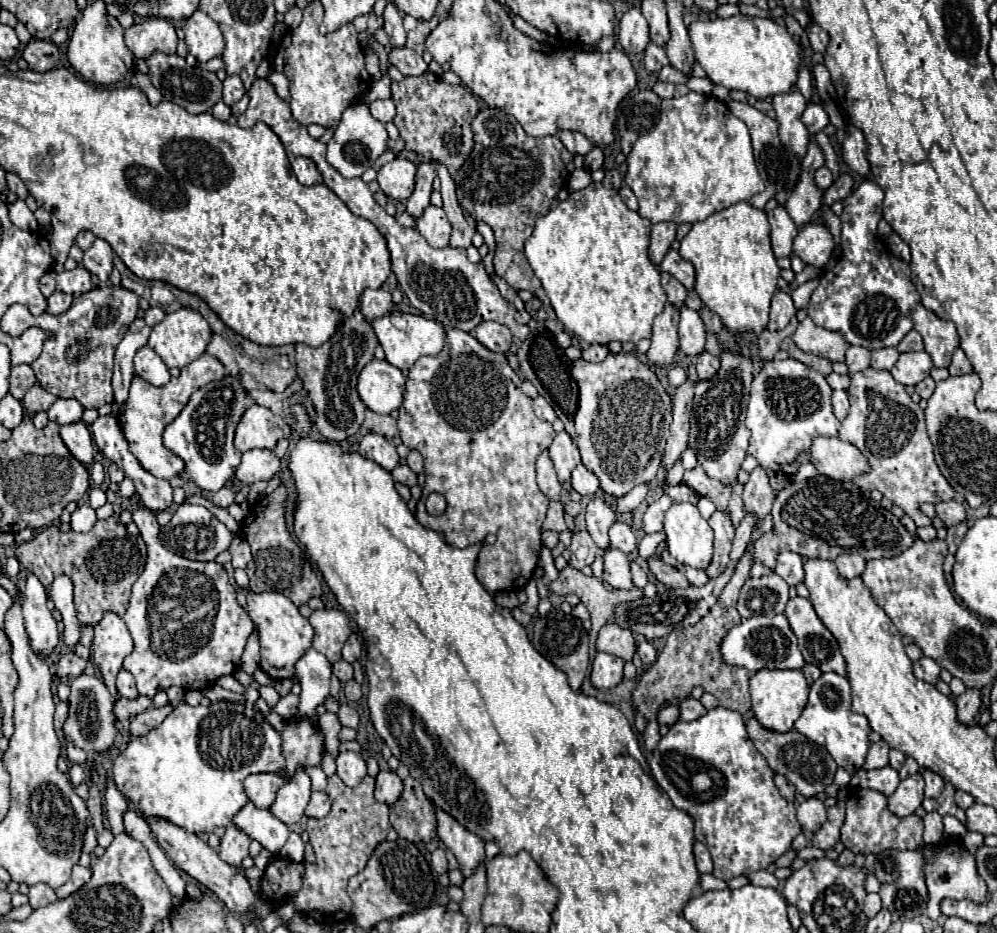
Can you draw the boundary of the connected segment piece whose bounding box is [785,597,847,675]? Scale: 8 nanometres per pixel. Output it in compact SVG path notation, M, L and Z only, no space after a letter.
M803 597L791 599L785 607L785 615L799 639L799 649L807 663L817 665L823 673L829 673L829 671L837 675L847 673L845 657L841 655L835 637L821 623L809 599L803 599Z

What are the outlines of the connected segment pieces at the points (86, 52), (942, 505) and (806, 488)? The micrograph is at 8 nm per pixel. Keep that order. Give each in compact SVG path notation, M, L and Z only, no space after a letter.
M95 1L83 9L81 21L77 21L73 35L69 39L67 59L71 67L89 83L95 85L113 85L127 75L127 63L133 63L133 53L127 49L123 41L123 27L115 17L109 17L103 1Z
M951 499L951 501L939 501L935 505L935 511L937 511L937 517L949 527L949 525L955 525L959 521L965 521L965 509L963 509L963 503L959 499Z
M815 475L801 483L791 483L773 503L773 529L761 535L753 549L753 559L765 567L775 567L775 557L781 549L795 551L803 557L835 559L843 551L857 551L861 557L879 559L893 557L907 549L913 539L899 519L879 507L871 497L863 495L861 489L851 481L835 481L823 475Z

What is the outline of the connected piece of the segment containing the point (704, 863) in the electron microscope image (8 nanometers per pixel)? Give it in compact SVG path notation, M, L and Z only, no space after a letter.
M695 841L693 845L693 855L695 855L695 861L697 861L697 869L699 873L711 873L713 871L713 863L711 863L711 855L707 851L707 847L699 841Z

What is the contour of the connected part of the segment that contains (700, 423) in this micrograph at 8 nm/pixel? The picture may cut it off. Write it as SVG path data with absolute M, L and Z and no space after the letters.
M721 349L719 371L707 381L699 381L695 387L689 447L697 453L697 461L699 465L703 465L709 477L721 481L735 481L741 461L747 455L751 433L745 425L745 415L747 415L755 365L757 363L751 357L733 353L729 349Z

